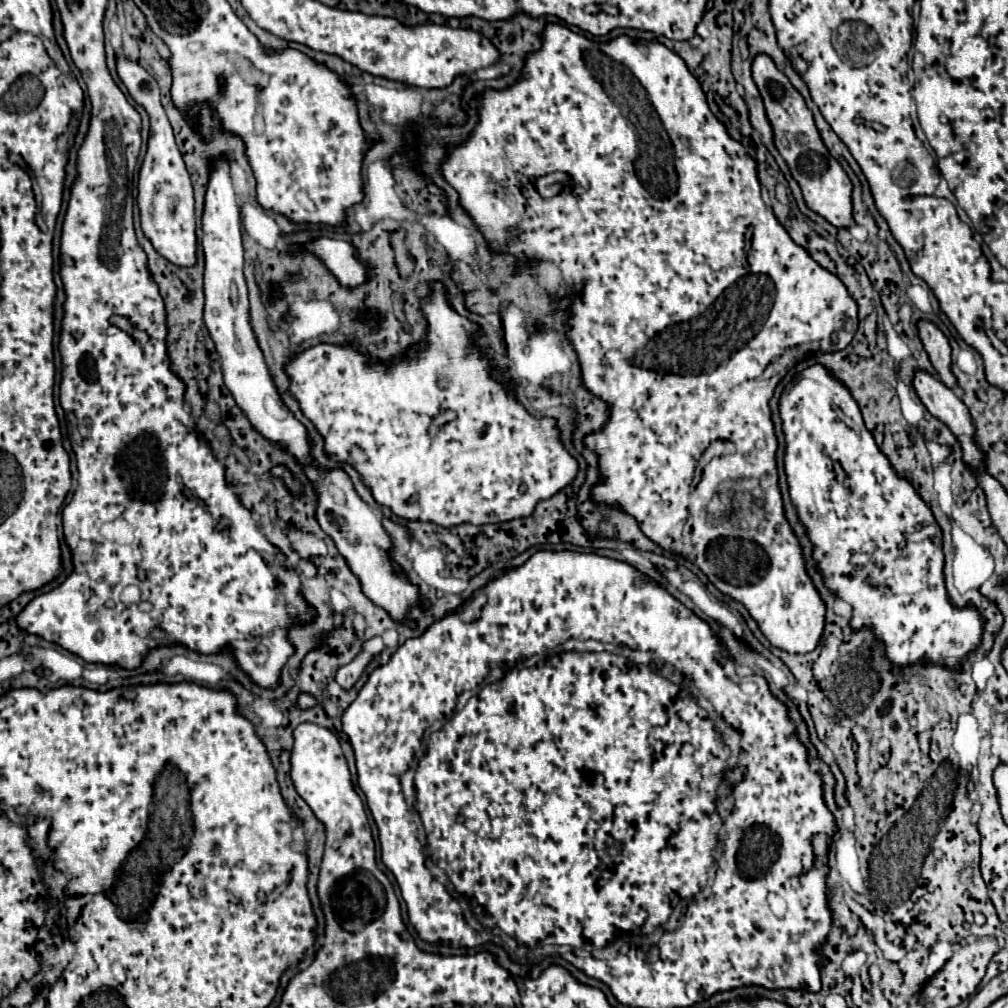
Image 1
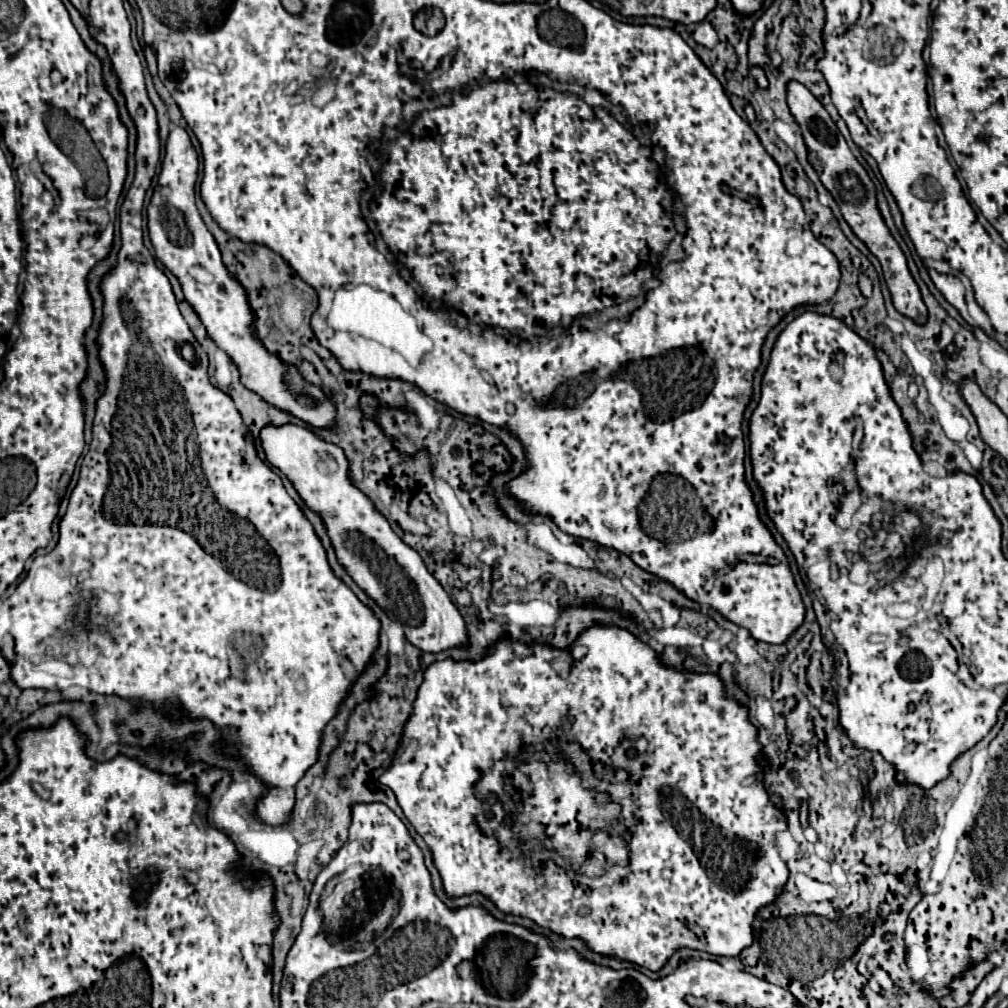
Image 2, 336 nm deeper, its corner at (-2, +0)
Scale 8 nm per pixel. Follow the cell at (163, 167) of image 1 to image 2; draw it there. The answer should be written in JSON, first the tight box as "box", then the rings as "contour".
{"box":[148,128,338,428],"contour":[[[174,128],[166,144],[166,156],[158,186],[154,188],[152,202],[148,206],[148,232],[156,252],[156,258],[178,278],[186,302],[200,316],[210,340],[228,354],[240,372],[240,382],[254,390],[260,398],[266,398],[278,410],[294,414],[302,422],[314,428],[336,426],[338,412],[320,386],[310,384],[302,378],[294,364],[282,362],[278,354],[268,352],[254,334],[254,310],[246,298],[246,288],[226,270],[222,252],[208,232],[196,208],[196,186],[198,180],[198,154],[184,128]]]}

